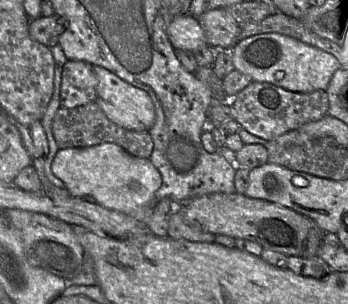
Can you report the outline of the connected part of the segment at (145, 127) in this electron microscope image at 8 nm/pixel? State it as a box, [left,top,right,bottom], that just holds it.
[94,65,155,132]

